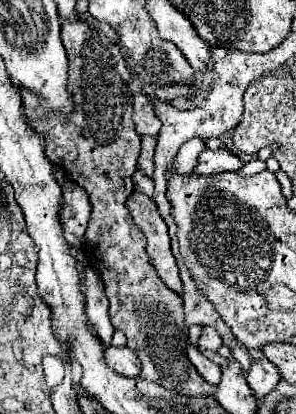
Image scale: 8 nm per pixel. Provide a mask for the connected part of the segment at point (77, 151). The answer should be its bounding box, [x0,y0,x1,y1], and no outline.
[22,17,216,397]

